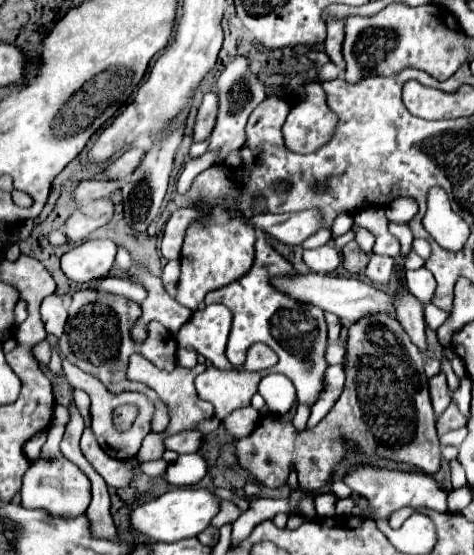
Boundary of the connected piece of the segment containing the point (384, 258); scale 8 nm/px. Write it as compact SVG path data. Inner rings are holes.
M370 255L370 263L366 265L366 271L364 275L374 281L376 285L382 285L386 287L392 273L394 273L394 259L388 257L388 255Z

